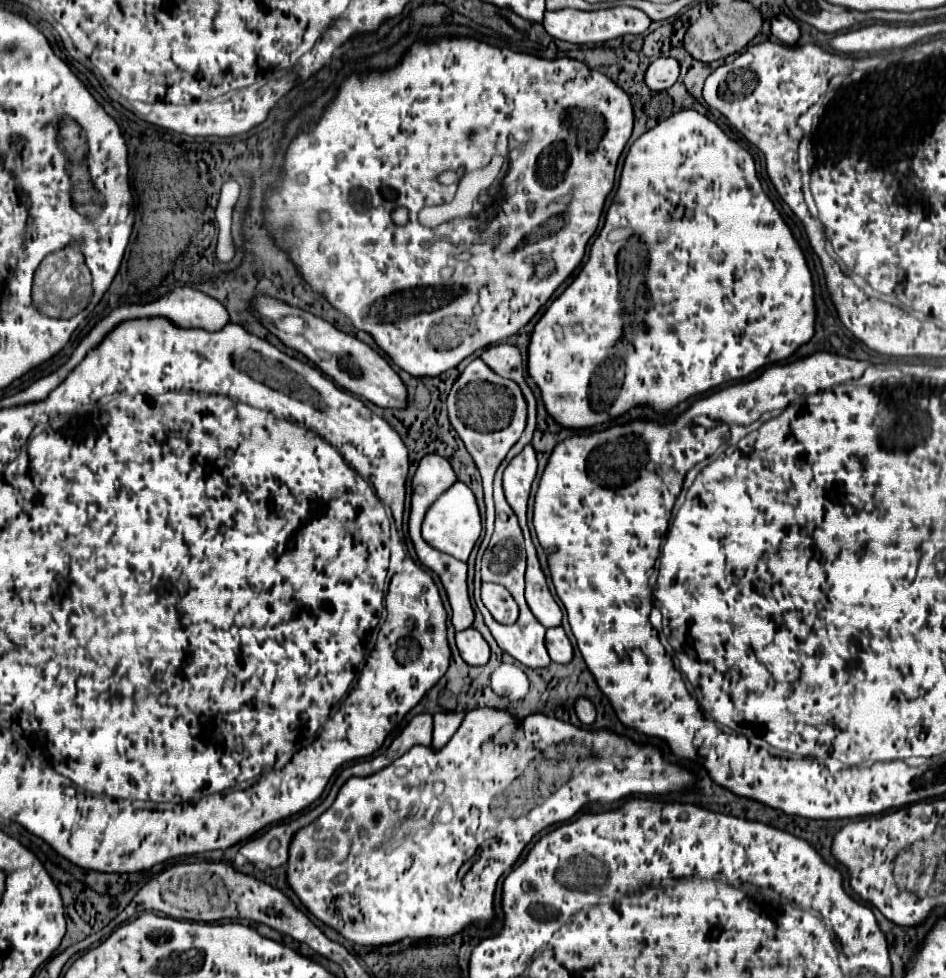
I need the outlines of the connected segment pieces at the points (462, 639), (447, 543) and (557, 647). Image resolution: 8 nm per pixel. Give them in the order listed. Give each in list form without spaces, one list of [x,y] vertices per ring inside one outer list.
[[[466,629],[466,631],[458,631],[456,633],[456,645],[460,649],[460,655],[462,659],[468,663],[468,665],[486,665],[488,659],[490,659],[490,647],[488,643],[484,641],[484,637],[474,629]]]
[[[460,481],[454,483],[446,493],[438,497],[438,501],[428,509],[424,523],[422,523],[422,537],[438,551],[444,551],[460,561],[468,561],[468,555],[474,543],[478,541],[480,531],[482,531],[482,523],[480,523],[480,511],[476,505],[476,497],[470,491],[470,487],[466,487]]]
[[[554,627],[546,631],[546,647],[554,663],[570,663],[574,657],[572,645],[562,627]]]

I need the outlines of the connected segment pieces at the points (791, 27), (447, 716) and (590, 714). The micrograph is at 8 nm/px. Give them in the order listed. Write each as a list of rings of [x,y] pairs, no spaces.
[[[776,15],[772,21],[770,21],[770,33],[782,41],[782,43],[788,43],[788,45],[794,45],[800,37],[800,29],[798,25],[786,17],[786,15]]]
[[[436,713],[432,749],[442,749],[460,727],[460,721],[462,721],[462,713]]]
[[[578,699],[576,701],[576,715],[584,725],[592,725],[596,721],[596,709],[588,699]]]

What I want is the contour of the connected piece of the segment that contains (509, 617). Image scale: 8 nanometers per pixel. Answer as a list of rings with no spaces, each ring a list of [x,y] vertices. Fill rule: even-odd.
[[[482,583],[482,601],[498,623],[512,625],[516,621],[518,605],[504,587],[496,583]]]

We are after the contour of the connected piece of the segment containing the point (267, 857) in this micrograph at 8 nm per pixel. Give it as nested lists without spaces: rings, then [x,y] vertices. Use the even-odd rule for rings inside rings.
[[[320,807],[312,809],[298,819],[282,825],[274,825],[268,831],[252,837],[240,847],[240,853],[252,863],[266,863],[268,867],[280,867],[288,861],[288,847],[300,827],[310,825],[320,815]]]

